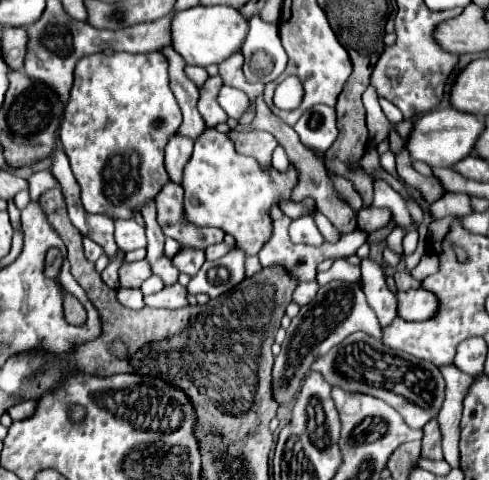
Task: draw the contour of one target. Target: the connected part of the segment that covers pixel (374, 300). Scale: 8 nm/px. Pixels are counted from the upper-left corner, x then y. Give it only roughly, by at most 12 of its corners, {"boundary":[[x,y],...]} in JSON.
{"boundary":[[361,259],[361,289],[383,327],[397,315],[397,297],[383,269]]}

